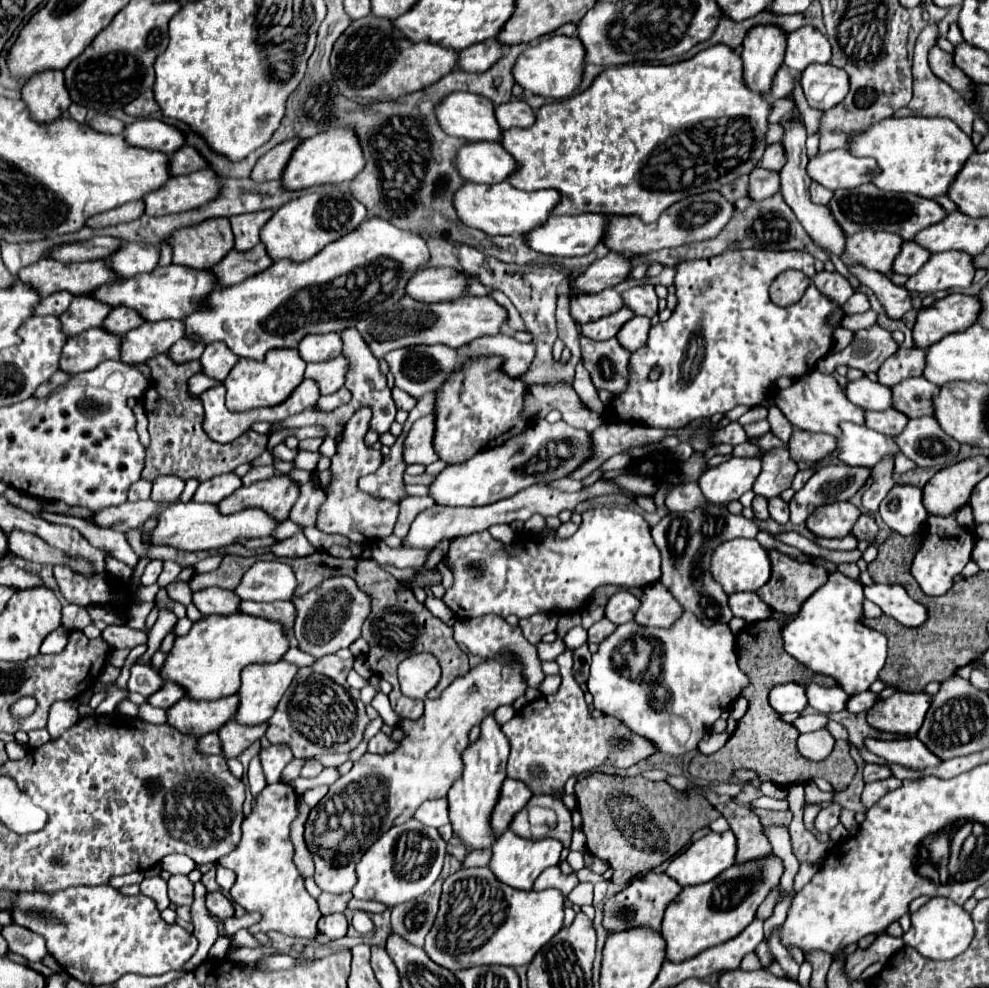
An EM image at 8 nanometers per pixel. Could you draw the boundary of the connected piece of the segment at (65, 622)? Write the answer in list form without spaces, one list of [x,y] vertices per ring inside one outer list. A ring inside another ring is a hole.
[[[67,604],[63,606],[63,616],[61,616],[61,626],[71,632],[71,630],[83,630],[85,626],[91,624],[91,618],[83,606],[73,606]]]

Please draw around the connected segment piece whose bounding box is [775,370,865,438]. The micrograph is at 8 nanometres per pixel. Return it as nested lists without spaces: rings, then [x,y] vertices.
[[[811,370],[809,374],[805,374],[805,378],[799,378],[791,388],[779,390],[775,396],[775,404],[789,418],[789,422],[799,430],[825,432],[825,434],[839,438],[841,422],[865,424],[865,410],[861,410],[859,406],[855,406],[847,400],[843,388],[837,384],[837,380],[831,374],[823,374],[819,370]]]

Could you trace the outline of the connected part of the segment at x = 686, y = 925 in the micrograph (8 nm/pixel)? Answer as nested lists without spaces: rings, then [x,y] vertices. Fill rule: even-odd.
[[[777,856],[763,858],[761,862],[745,862],[731,866],[719,874],[713,882],[701,886],[689,886],[667,906],[661,924],[661,936],[665,940],[665,958],[673,964],[695,958],[699,952],[723,944],[741,934],[747,924],[753,922],[757,906],[765,900],[771,888],[779,886],[783,864]]]

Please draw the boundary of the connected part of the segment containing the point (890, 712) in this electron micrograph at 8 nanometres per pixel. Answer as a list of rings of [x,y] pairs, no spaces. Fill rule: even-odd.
[[[895,692],[897,696],[889,696],[887,700],[879,700],[867,712],[867,722],[875,730],[891,732],[891,734],[905,734],[915,736],[923,724],[925,712],[929,710],[931,696],[925,692],[909,694],[909,692]]]

